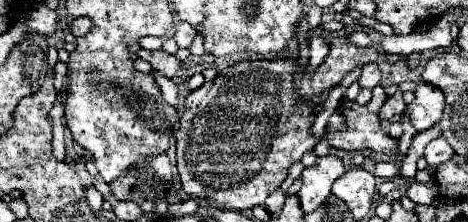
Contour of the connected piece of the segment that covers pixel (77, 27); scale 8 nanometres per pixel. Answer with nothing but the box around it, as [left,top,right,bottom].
[70,16,92,38]

